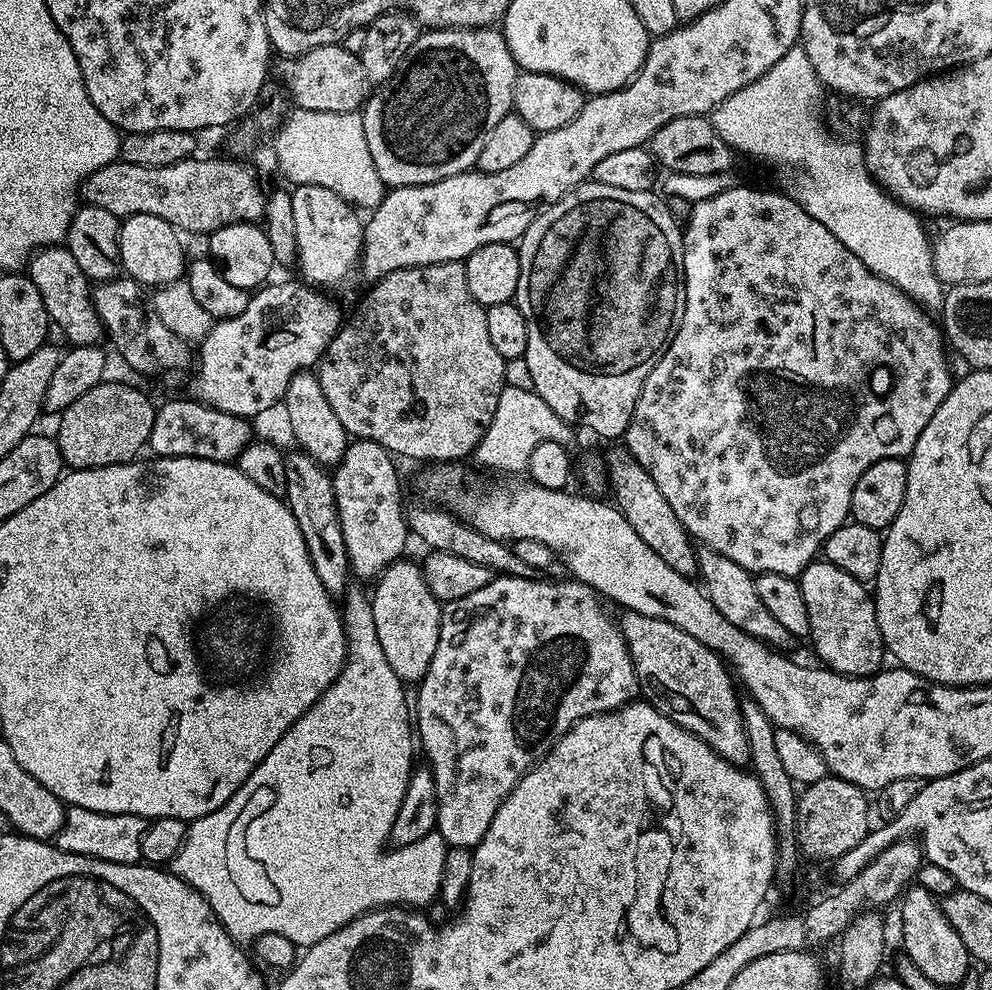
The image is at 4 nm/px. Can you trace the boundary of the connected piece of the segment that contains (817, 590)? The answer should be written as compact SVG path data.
M817 558L811 564L807 564L798 579L802 599L806 601L806 614L810 614L808 636L813 646L816 647L817 654L820 655L819 663L823 667L832 669L833 672L843 672L846 676L873 676L881 671L886 664L886 649L882 634L878 630L876 602L866 584L855 580L846 570L831 564L825 558Z

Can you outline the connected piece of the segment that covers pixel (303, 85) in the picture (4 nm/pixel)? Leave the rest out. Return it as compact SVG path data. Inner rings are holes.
M343 43L323 44L314 50L302 53L301 56L289 56L287 58L277 59L275 61L274 72L280 75L280 80L284 83L286 91L292 95L292 104L302 110L322 110L323 112L355 112L363 105L366 99L366 81L362 62L359 56L350 54Z

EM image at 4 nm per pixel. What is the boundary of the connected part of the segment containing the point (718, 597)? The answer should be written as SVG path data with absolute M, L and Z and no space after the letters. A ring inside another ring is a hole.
M705 546L696 549L696 566L704 591L708 593L710 602L714 602L714 607L721 612L722 618L726 618L726 622L734 622L734 626L738 626L738 630L750 634L755 640L771 642L776 646L789 643L790 637L786 626L780 625L774 619L774 614L770 614L770 610L766 610L766 606L762 606L762 598L758 598L753 573L738 566L738 562L730 562L730 558L726 558L726 554L718 554L718 550Z

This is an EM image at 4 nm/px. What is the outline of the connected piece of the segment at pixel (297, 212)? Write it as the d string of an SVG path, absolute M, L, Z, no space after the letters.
M298 184L291 189L294 202L294 227L298 234L298 250L296 264L302 275L303 283L317 290L336 288L351 272L357 271L360 254L364 250L364 224L359 220L357 209L348 204L334 190L326 190L326 186Z

